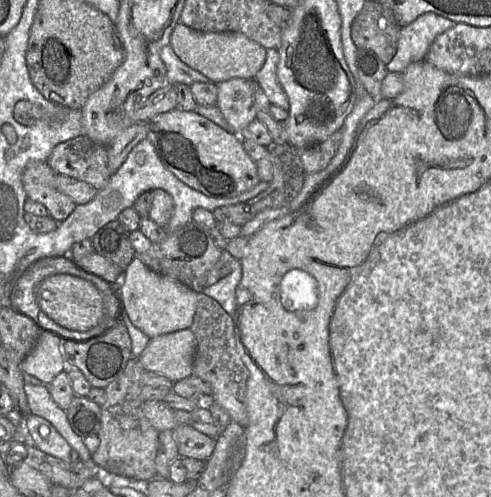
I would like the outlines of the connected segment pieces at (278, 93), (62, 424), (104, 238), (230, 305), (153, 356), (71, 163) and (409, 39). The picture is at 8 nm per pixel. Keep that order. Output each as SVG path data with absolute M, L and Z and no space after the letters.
M266 49L266 59L255 76L260 88L266 94L271 104L277 105L289 112L288 97L277 78L277 63L279 61L278 49Z
M24 384L24 391L30 408L30 413L48 420L61 436L74 449L78 457L85 463L91 463L92 454L85 446L81 436L71 427L67 413L52 399L46 386Z
M118 219L99 229L91 242L93 250L109 259L120 271L126 271L136 255L130 242L130 231Z
M221 257L210 270L202 293L215 299L233 318L236 311L236 288L242 278L240 260L232 258L232 271L221 279Z
M190 328L150 339L140 355L144 370L158 372L172 382L193 374L197 341Z
M86 135L58 144L47 162L55 173L84 181L97 191L107 185L112 175L108 168L108 146L98 144Z
M428 12L400 28L396 53L386 64L387 71L402 73L410 64L424 60L434 39L455 24L449 19Z

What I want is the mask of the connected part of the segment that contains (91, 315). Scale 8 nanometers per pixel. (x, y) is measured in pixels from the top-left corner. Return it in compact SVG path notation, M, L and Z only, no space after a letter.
M70 274L47 277L39 285L36 300L40 310L58 325L72 331L88 331L103 317L103 302L98 289L91 282Z

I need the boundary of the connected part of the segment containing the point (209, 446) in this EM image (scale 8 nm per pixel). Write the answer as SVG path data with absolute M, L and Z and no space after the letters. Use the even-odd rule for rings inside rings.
M177 424L174 438L179 457L192 457L207 461L213 453L215 439L211 438L189 424Z

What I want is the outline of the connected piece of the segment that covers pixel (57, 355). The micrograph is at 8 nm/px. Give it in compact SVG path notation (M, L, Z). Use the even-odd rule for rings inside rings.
M42 332L32 351L20 363L20 369L45 384L51 383L61 372L66 371L62 343L50 332Z

